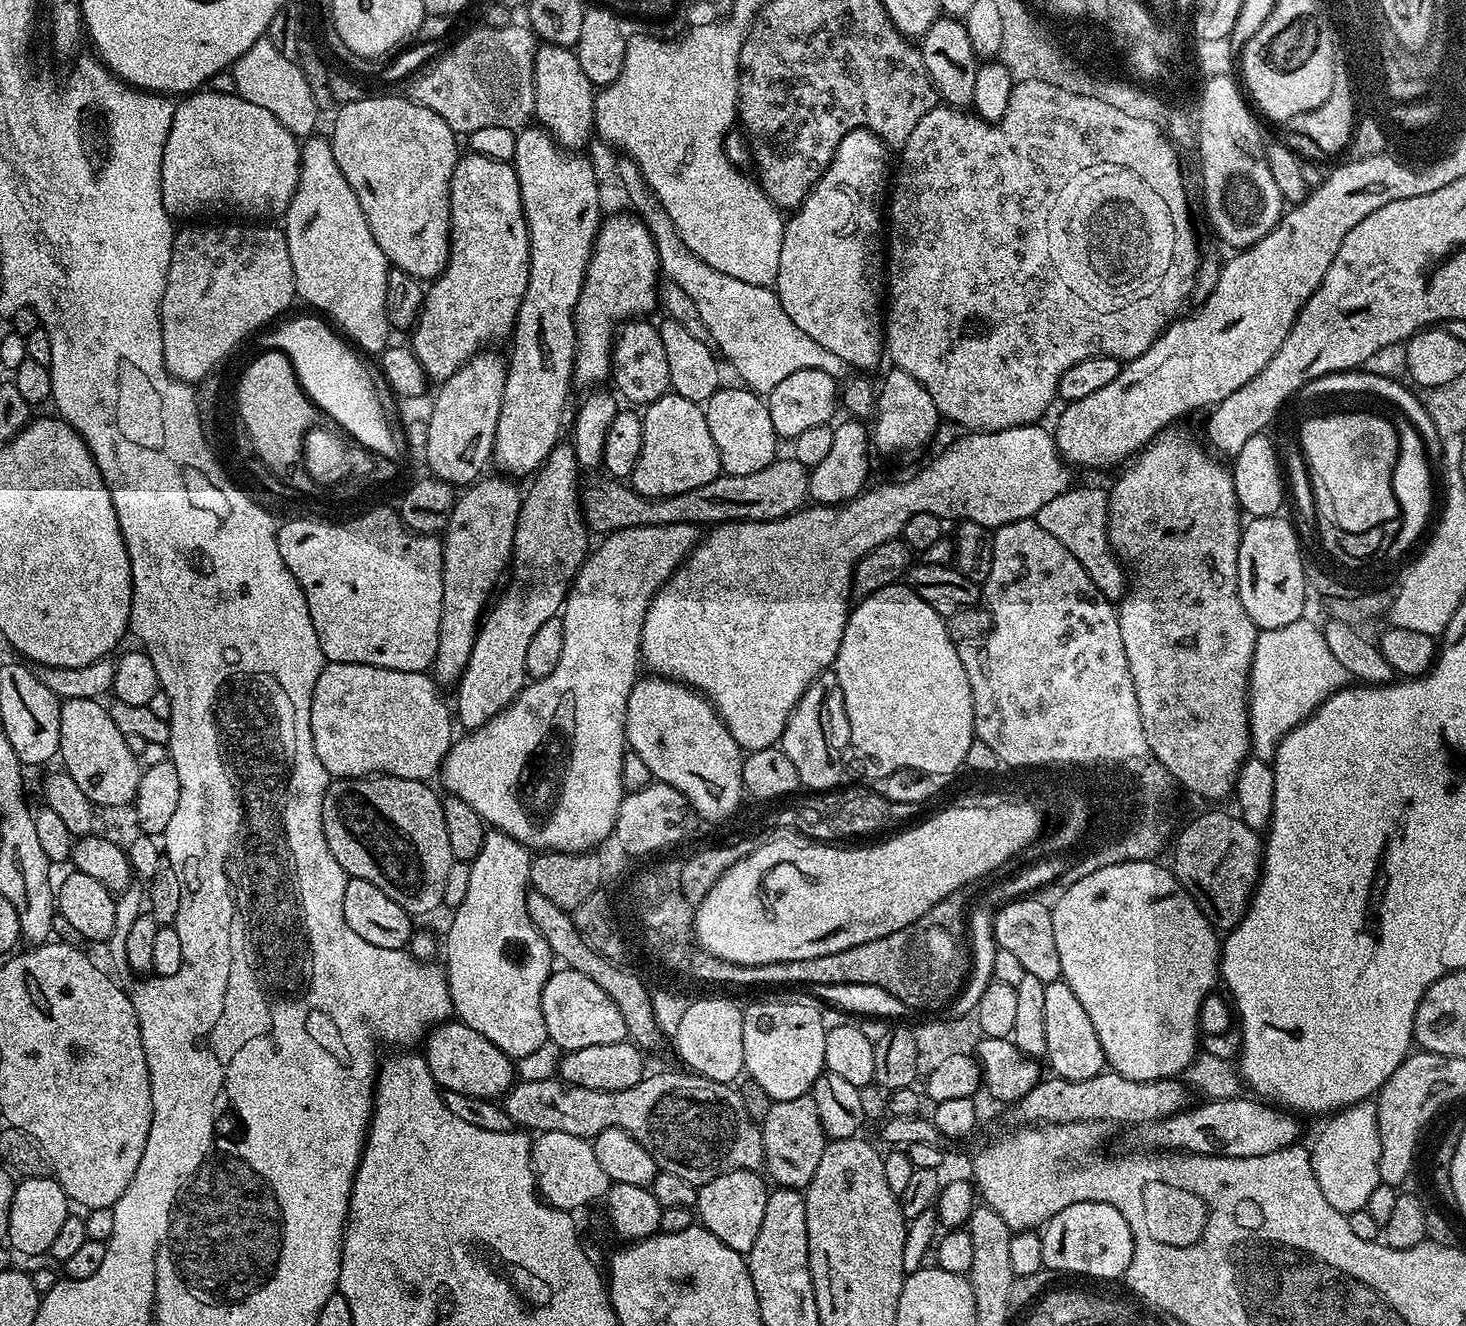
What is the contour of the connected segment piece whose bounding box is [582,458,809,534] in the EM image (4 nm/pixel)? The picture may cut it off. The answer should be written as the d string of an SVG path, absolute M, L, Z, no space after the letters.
M777 458L770 466L766 466L766 470L754 470L754 474L721 474L706 482L706 486L694 486L694 490L686 490L673 496L643 496L619 479L596 480L582 492L584 522L593 533L611 534L634 526L715 526L730 524L737 520L781 520L791 512L799 512L809 503L809 469L795 458L787 459Z

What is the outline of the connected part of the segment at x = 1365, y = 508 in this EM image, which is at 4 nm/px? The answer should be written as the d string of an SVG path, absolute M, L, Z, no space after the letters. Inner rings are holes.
M1336 412L1333 416L1312 416L1300 428L1299 447L1302 449L1302 456L1310 469L1311 475L1324 487L1324 492L1328 495L1328 504L1332 507L1331 519L1334 523L1346 531L1366 531L1376 526L1382 526L1383 523L1397 519L1400 514L1400 507L1396 505L1396 495L1394 494L1394 486L1392 485L1392 475L1394 474L1394 466L1396 465L1396 455L1400 449L1400 440L1396 437L1395 423L1390 419L1383 420L1380 416L1375 416L1372 412Z

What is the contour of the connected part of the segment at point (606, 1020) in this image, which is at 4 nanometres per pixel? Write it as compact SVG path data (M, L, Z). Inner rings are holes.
M569 967L553 971L548 981L544 983L544 989L542 990L542 1018L546 1018L549 1041L564 1052L582 1050L586 1046L623 1044L628 1035L626 1022L622 1018L618 1006L614 1006L614 1002L606 994L606 990L602 990L602 986L590 982L590 978L586 978L586 974L578 974Z

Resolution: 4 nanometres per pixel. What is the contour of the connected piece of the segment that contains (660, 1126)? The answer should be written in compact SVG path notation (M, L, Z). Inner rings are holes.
M691 1070L682 1072L656 1072L645 1075L634 1086L626 1090L586 1090L586 1086L567 1084L565 1080L553 1078L524 1078L513 1083L510 1090L502 1096L502 1105L506 1114L515 1125L532 1134L546 1131L561 1131L577 1135L587 1140L602 1134L602 1130L621 1128L633 1136L635 1140L654 1158L657 1169L669 1172L682 1178L685 1182L702 1185L718 1178L722 1174L730 1174L734 1170L756 1170L763 1165L764 1147L760 1124L750 1114L746 1114L744 1097L735 1092L731 1083L712 1081L708 1077L699 1076Z

